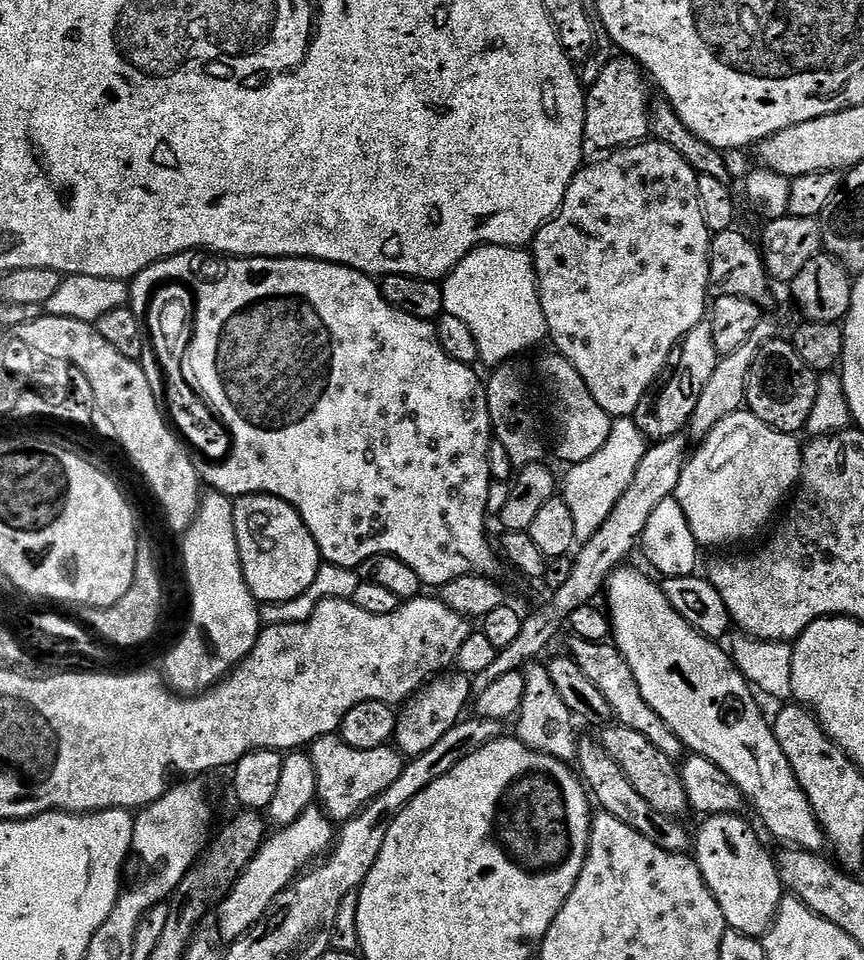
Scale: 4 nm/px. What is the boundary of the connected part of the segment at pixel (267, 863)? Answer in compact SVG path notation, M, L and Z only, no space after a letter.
M316 806L307 808L298 819L283 825L277 832L280 832L277 836L269 835L265 839L259 850L254 854L252 861L240 871L240 875L236 877L232 887L219 901L218 909L220 908L220 913L216 916L216 928L220 931L221 938L228 940L227 942L235 942L243 938L268 912L270 902L274 902L274 898L278 898L278 894L282 894L282 890L289 888L298 878L298 874L303 873L313 862L319 861L334 843L333 821L329 820L328 815Z

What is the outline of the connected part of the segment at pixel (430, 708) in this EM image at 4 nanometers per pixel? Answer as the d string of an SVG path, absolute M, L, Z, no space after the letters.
M441 674L428 681L424 687L399 705L396 714L396 735L394 744L405 757L421 756L430 750L430 746L436 745L455 724L459 724L465 715L464 707L469 707L470 699L473 697L473 681L463 674Z

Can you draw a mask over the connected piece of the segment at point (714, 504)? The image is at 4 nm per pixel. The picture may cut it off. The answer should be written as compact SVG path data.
M741 410L730 414L726 418L722 418L722 422L718 422L718 426L714 426L714 430L710 430L710 434L706 439L699 441L700 448L691 453L685 459L684 469L682 470L682 478L678 478L678 486L676 487L675 500L682 506L682 514L686 514L686 522L690 522L690 530L694 530L694 538L696 543L708 548L720 548L716 550L724 550L727 544L740 544L743 540L752 540L768 523L773 523L772 515L776 511L785 507L786 501L793 495L794 489L800 483L800 471L802 470L802 462L804 461L804 453L802 444L799 444L797 437L790 432L780 432L776 428L766 426L766 422L758 419L753 412Z

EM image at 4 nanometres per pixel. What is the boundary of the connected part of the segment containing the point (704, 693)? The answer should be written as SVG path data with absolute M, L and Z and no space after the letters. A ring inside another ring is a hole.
M621 566L608 577L606 585L606 596L608 592L608 604L606 603L606 611L610 617L610 636L614 641L615 648L624 656L626 662L633 671L634 678L642 692L645 702L657 712L662 722L670 728L670 730L679 738L689 753L706 758L710 762L714 762L714 766L718 766L718 770L722 770L722 774L726 774L726 778L730 778L730 782L734 782L734 786L738 786L740 793L744 795L745 801L754 811L760 815L760 820L764 823L764 828L776 840L781 840L781 845L791 846L794 848L804 848L807 852L819 853L825 847L826 837L824 831L820 829L820 824L816 820L814 810L808 801L808 795L802 790L802 786L798 782L798 778L794 778L794 770L790 770L790 762L786 762L786 754L782 754L782 746L778 746L778 738L772 733L772 725L760 713L760 704L752 697L753 689L745 680L742 673L736 668L735 662L727 651L720 649L721 645L714 640L706 639L702 634L698 634L698 630L694 630L694 626L690 626L690 622L686 622L686 618L682 618L682 614L678 614L678 610L674 610L674 606L670 606L670 602L666 598L663 587L659 583L655 584L651 580L651 575L643 576L636 568L628 568L629 566Z

